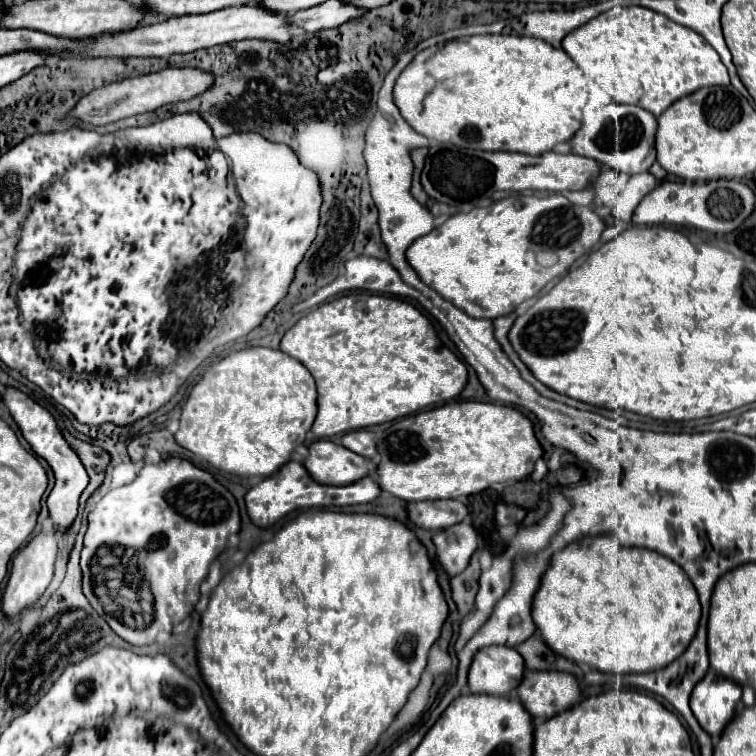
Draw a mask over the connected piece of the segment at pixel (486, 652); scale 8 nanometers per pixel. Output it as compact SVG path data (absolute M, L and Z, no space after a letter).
M485 647L469 669L471 693L505 695L523 681L525 663L513 647Z

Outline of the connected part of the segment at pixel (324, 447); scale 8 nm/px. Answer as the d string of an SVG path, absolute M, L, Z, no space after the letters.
M323 439L309 447L309 457L303 465L311 477L323 485L351 485L377 469L367 457Z

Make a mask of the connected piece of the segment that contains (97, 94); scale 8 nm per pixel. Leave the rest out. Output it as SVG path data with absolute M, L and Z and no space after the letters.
M163 69L157 73L149 73L145 77L131 77L129 81L119 81L117 85L105 85L105 89L95 89L93 93L89 93L89 97L83 97L77 103L73 115L93 125L105 125L123 117L155 111L157 107L167 103L197 97L205 93L213 85L213 81L215 75L203 69Z

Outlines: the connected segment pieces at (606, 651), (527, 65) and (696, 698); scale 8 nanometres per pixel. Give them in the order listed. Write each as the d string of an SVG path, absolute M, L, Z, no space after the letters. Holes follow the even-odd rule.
M611 535L581 537L557 553L533 601L533 621L555 653L573 663L587 663L597 671L617 675L657 671L673 663L695 637L699 619L697 591L677 563L655 551L623 547Z
M473 35L447 41L429 59L427 51L417 53L415 59L399 75L393 95L403 119L417 133L429 139L453 143L463 149L541 155L545 151L551 151L557 143L569 141L583 125L585 117L617 103L601 85L597 85L597 79L589 79L588 83L581 69L569 59L569 55L563 49L555 49L547 41L519 35ZM503 109L527 109L527 115L509 115L525 111Z
M709 671L701 685L693 689L691 709L699 725L713 737L719 739L725 725L731 721L737 703L741 701L741 685L727 677Z

